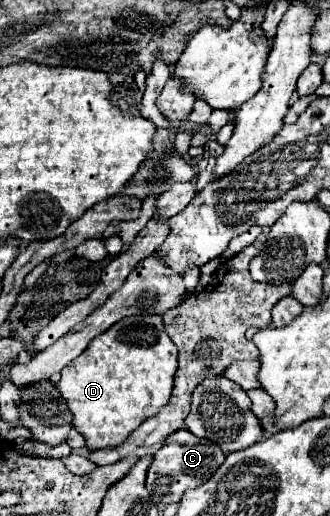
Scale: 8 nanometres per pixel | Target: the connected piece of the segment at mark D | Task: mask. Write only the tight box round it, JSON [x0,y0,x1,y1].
[57,316,177,452]

